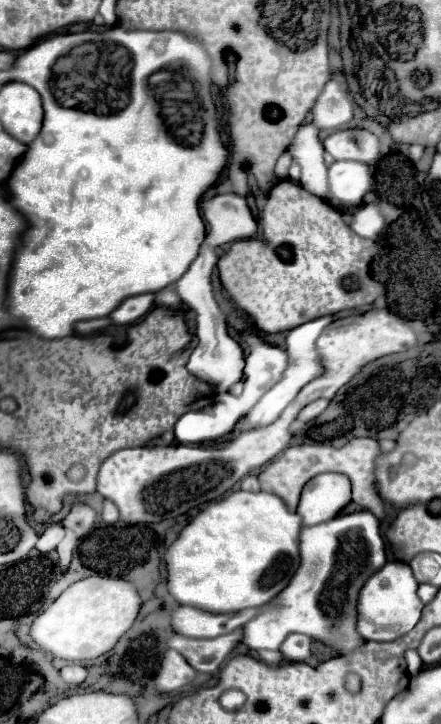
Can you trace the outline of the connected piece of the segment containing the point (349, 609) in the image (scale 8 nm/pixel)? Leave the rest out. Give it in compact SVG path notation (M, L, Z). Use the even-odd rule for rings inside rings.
M352 512L344 516L336 516L330 522L322 522L316 526L304 526L300 536L300 568L290 580L290 584L270 602L264 606L264 610L256 616L256 620L250 620L244 626L244 644L252 650L280 650L280 644L288 634L300 632L314 640L324 642L326 646L334 648L340 656L352 652L356 646L360 646L364 640L356 632L356 602L358 592L368 580L370 574L374 574L378 568L386 562L386 544L380 532L380 520L368 512Z

